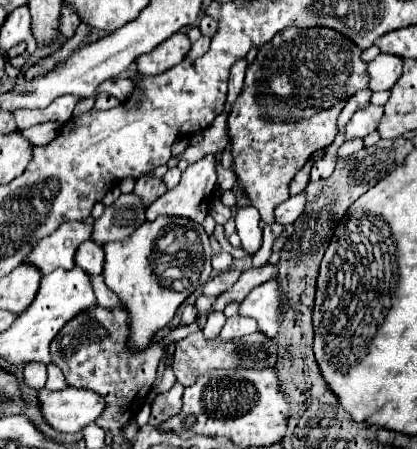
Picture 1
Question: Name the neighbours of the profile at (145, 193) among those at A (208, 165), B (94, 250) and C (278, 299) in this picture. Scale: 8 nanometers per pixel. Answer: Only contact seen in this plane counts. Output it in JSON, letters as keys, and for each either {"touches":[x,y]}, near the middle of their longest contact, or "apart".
{"A":{"touches":[157,197]},"B":"apart","C":"apart"}

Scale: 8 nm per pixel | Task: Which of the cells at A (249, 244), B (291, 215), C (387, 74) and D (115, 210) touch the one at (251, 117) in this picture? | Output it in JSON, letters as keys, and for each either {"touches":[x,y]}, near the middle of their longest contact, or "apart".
{"A":{"touches":[256,209]},"B":{"touches":[276,206]},"C":{"touches":[367,75]},"D":"apart"}

